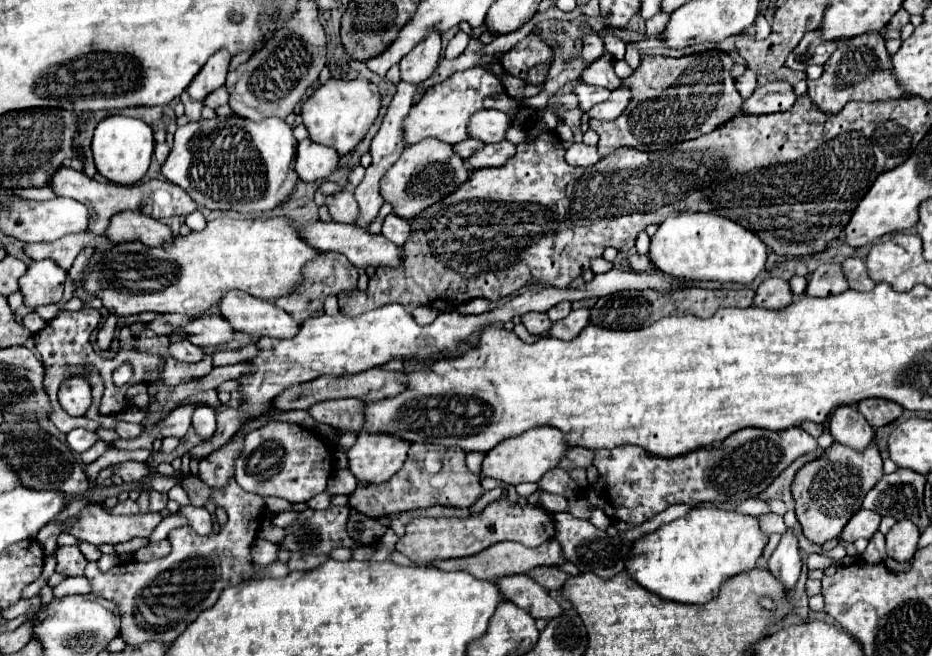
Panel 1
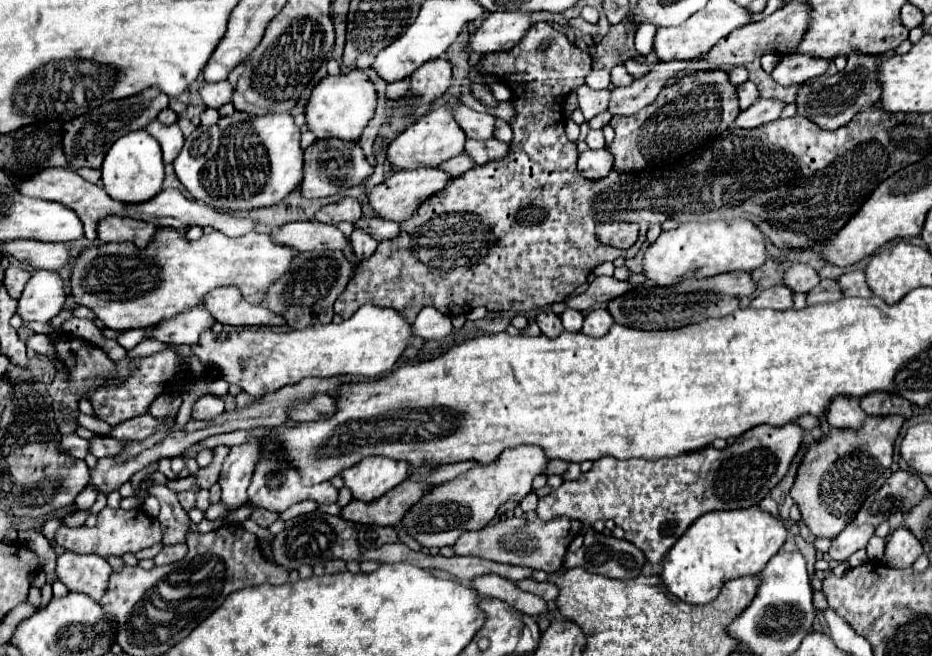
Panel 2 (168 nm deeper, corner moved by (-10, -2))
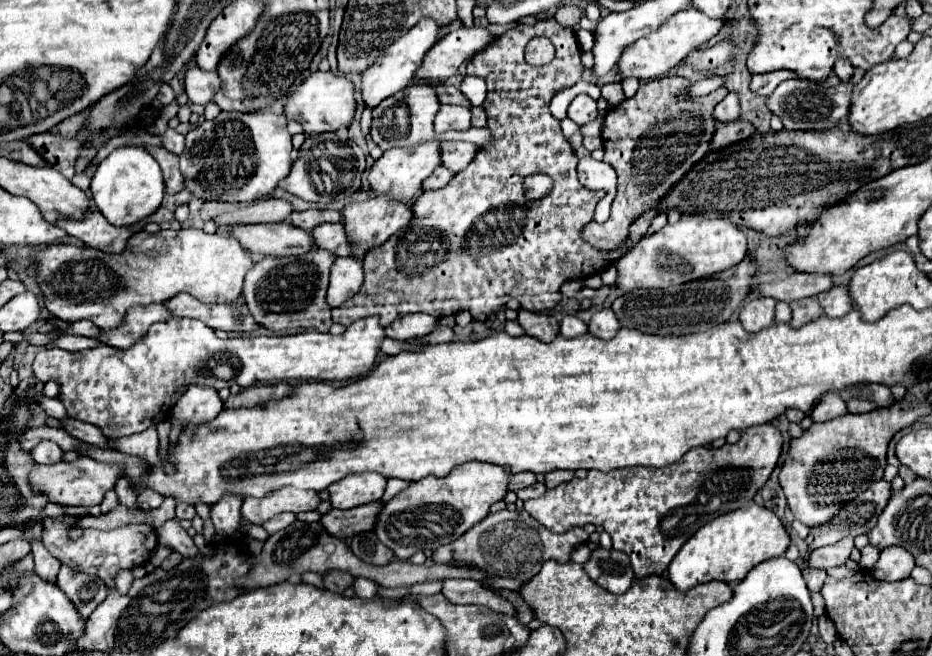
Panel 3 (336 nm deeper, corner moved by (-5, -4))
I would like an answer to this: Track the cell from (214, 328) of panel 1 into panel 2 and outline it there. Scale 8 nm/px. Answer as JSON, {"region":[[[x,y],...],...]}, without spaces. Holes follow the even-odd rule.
{"region":[[[191,307],[181,311],[175,319],[165,319],[163,323],[155,325],[151,331],[151,339],[161,343],[173,345],[197,345],[201,331],[211,329],[215,319],[203,307]]]}

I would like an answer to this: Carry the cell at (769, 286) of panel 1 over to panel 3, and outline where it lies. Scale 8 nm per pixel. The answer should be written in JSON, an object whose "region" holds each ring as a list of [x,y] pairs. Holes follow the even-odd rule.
{"region":[[[754,297],[740,309],[740,321],[748,331],[758,331],[774,323],[776,301],[772,297]]]}

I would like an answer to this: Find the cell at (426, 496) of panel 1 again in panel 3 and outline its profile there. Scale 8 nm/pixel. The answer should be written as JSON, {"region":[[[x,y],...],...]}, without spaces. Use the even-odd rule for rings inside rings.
{"region":[[[374,501],[368,505],[360,505],[360,507],[352,507],[352,509],[332,509],[330,513],[322,515],[320,523],[326,527],[326,531],[330,535],[348,539],[356,533],[362,531],[370,531],[376,527],[378,523],[378,513],[382,511],[382,501]]]}

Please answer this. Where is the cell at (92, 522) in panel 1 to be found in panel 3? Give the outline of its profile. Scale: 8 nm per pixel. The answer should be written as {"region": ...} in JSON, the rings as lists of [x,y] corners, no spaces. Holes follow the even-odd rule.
{"region":[[[46,517],[42,521],[44,531],[42,531],[42,543],[44,547],[60,559],[60,563],[70,565],[72,569],[78,569],[82,573],[92,573],[104,579],[108,587],[114,587],[114,575],[120,569],[132,569],[138,565],[144,565],[144,561],[150,559],[150,553],[158,545],[156,541],[156,531],[146,525],[124,525],[112,531],[100,531],[100,529],[86,529],[84,535],[78,541],[68,539],[68,519],[66,517]]]}

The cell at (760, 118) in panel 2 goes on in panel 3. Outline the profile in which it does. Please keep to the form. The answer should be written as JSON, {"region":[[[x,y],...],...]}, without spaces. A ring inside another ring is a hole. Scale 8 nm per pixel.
{"region":[[[736,119],[736,121],[728,121],[728,123],[718,123],[718,129],[714,133],[714,141],[710,143],[710,149],[720,149],[726,147],[734,141],[746,139],[750,135],[754,135],[754,125],[750,121],[744,119]]]}

